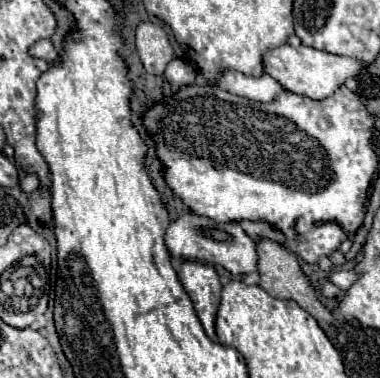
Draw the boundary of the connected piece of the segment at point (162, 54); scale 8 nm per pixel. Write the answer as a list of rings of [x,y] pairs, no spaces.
[[[141,22],[137,26],[135,46],[145,70],[151,74],[163,74],[165,66],[175,58],[165,30],[153,22]]]

